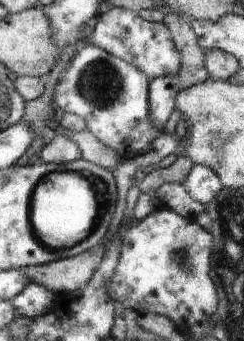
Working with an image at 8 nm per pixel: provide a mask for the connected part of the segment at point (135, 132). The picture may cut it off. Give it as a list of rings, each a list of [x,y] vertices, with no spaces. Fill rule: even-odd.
[[[83,42],[78,49],[78,52],[73,56],[72,63],[69,68],[64,70],[63,75],[59,77],[55,84],[55,92],[53,93],[54,106],[60,107],[65,113],[72,113],[80,118],[84,119],[85,128],[88,129],[100,142],[106,143],[112,150],[115,150],[122,160],[130,160],[137,154],[140,154],[149,142],[152,142],[162,131],[158,131],[149,119],[149,77],[147,77],[137,65],[130,64],[129,62],[122,60],[121,58],[115,57],[110,53],[104,52],[98,47],[86,44]]]

